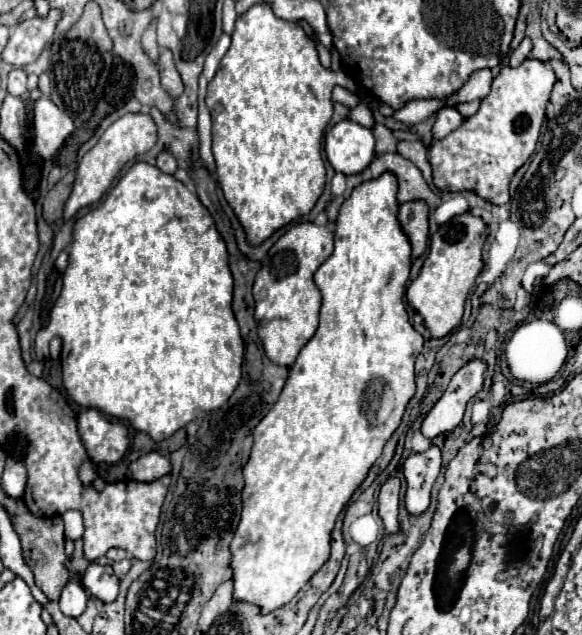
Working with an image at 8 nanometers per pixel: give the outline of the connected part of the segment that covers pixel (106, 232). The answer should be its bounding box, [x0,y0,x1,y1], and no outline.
[36,162,244,440]

